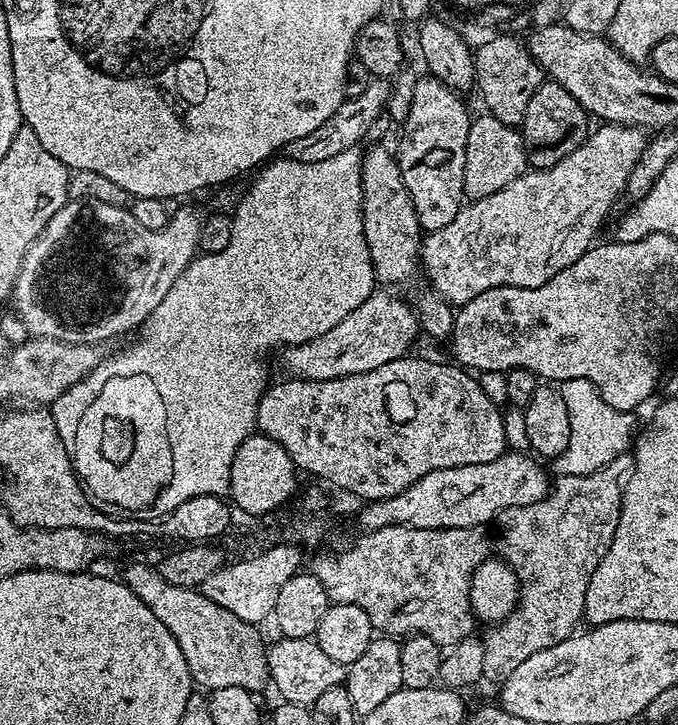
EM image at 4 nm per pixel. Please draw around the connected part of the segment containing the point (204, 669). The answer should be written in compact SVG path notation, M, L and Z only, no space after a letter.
M128 564L122 579L124 585L134 590L134 594L138 594L150 610L154 610L158 622L174 634L178 646L182 646L182 658L186 658L186 666L199 687L201 684L206 688L204 690L213 690L238 686L253 694L260 694L264 687L269 687L268 648L260 637L261 629L257 625L234 618L230 610L222 610L218 602L210 602L210 598L195 588L170 586L153 565L151 568L148 564Z

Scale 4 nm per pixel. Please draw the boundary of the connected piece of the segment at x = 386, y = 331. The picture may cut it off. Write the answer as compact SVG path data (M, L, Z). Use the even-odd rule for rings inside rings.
M376 290L373 291L370 298L366 298L366 302L362 302L362 306L358 306L358 310L350 310L350 314L346 314L346 318L342 318L342 322L338 322L338 326L334 326L334 330L326 330L326 334L318 334L318 338L313 340L307 340L301 344L293 344L283 349L282 356L284 356L284 368L289 377L298 380L329 380L330 378L346 378L350 374L366 374L366 370L378 370L378 366L386 366L386 362L394 362L399 356L405 355L409 351L408 348L412 344L412 339L415 338L416 332L418 336L418 321L413 305L408 304L404 300L399 300L396 296L391 296L391 291L388 290Z

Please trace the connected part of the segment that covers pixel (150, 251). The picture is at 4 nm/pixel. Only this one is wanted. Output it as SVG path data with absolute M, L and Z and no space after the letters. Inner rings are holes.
M69 200L67 204L62 206L62 210L58 210L58 214L54 214L54 218L50 218L50 222L46 222L42 234L38 234L36 241L26 250L26 258L22 258L20 273L16 279L16 285L12 288L10 304L16 307L15 315L23 320L33 337L45 336L51 340L61 340L67 344L100 344L105 342L104 340L112 340L115 336L130 331L131 328L139 329L146 317L154 310L154 306L158 306L158 302L162 302L162 298L166 298L172 283L184 273L186 266L197 255L200 248L201 231L202 216L200 220L199 214L192 208L180 208L177 212L175 209L171 213L164 231L155 232L154 230L146 230L146 226L142 226L142 222L138 222L138 218L134 218L134 214L127 207L119 208L109 204Z

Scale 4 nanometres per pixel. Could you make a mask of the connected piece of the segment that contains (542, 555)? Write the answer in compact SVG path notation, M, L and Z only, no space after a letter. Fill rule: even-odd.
M625 454L589 476L556 476L547 496L530 506L510 508L504 513L499 521L500 537L496 544L500 547L499 555L503 561L516 572L520 595L516 608L504 620L488 628L484 668L484 676L488 680L503 682L507 676L514 674L520 663L526 662L526 658L538 654L538 650L558 646L558 642L577 631L576 623L584 620L586 586L590 586L594 570L598 570L602 558L606 558L606 550L610 550L610 542L614 542L614 530L620 517L620 499L624 497L624 486L633 463L633 457Z

